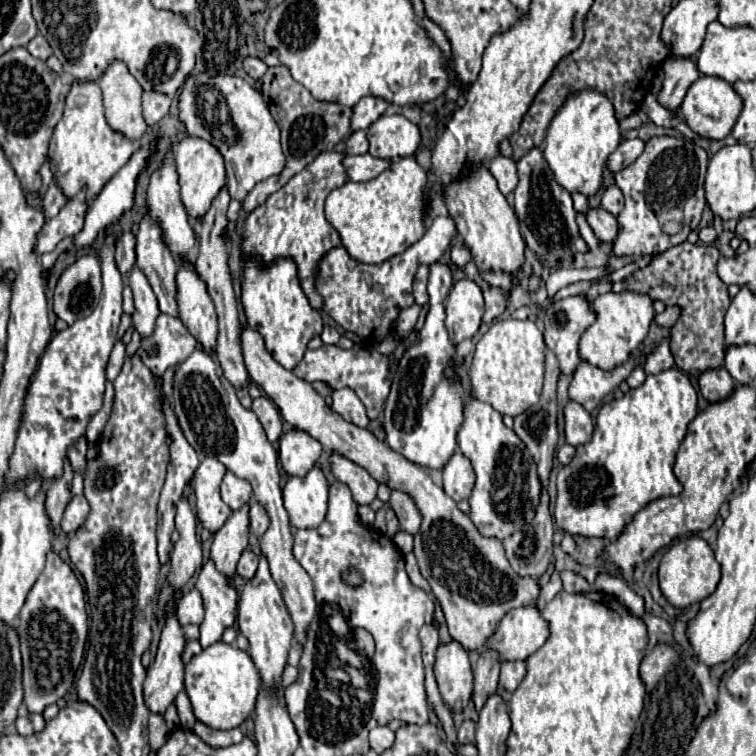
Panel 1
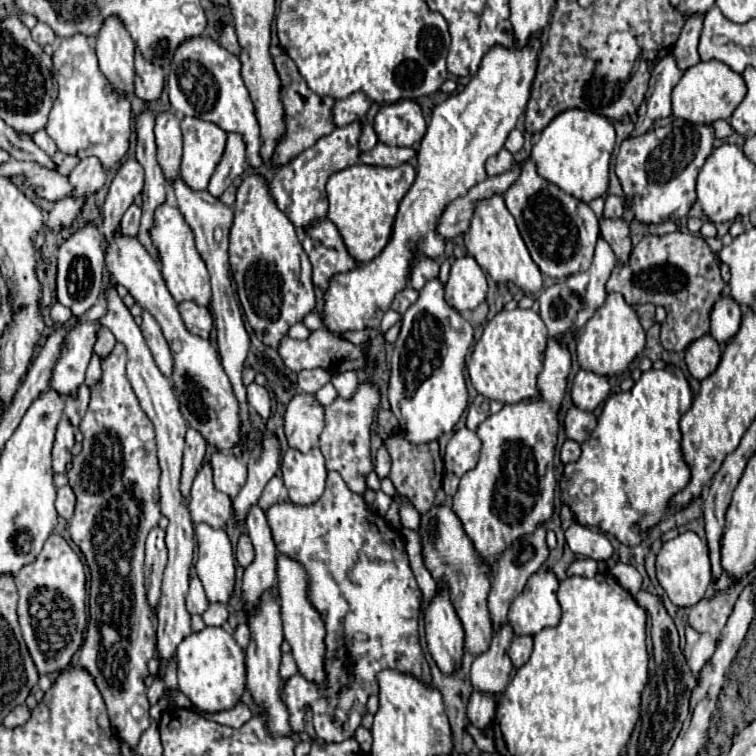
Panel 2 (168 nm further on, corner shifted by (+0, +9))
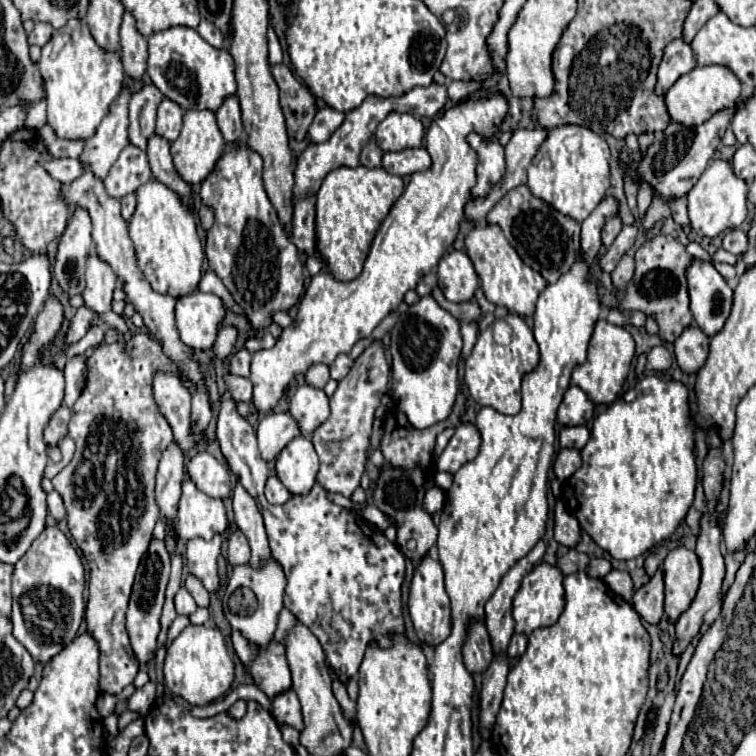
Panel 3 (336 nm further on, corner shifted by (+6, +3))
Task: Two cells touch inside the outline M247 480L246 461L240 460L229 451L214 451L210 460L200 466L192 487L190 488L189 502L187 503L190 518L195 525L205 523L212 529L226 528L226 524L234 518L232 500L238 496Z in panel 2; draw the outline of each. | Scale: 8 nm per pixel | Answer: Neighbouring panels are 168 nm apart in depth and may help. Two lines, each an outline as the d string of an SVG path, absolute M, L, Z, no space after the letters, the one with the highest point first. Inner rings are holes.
M217 450L210 455L209 465L215 489L235 499L247 480L246 461L235 457L232 452Z
M209 462L203 463L194 477L187 506L195 525L205 523L212 529L226 528L234 518L231 498L214 487Z

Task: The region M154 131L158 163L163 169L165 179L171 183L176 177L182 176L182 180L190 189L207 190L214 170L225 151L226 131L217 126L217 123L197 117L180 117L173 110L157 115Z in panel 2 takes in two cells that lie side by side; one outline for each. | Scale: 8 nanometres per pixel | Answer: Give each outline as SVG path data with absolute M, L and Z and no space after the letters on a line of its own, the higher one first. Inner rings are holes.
M173 110L158 114L154 131L158 163L163 169L165 179L171 183L180 176L180 163L183 155L181 117Z
M181 117L183 155L180 176L190 189L207 190L214 170L220 163L227 133L217 123L197 117Z

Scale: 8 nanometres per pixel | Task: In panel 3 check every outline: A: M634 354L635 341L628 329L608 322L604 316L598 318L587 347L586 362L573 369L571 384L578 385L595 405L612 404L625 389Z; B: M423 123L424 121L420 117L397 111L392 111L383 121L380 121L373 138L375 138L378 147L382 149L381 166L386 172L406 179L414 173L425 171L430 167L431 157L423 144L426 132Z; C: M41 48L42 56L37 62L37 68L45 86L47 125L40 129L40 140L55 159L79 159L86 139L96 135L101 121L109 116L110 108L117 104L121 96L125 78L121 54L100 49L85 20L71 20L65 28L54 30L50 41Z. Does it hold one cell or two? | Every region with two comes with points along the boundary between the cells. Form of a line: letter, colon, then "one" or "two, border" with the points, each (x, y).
A: one
B: two, border (423, 146), (403, 148), (383, 152)
C: two, border (47, 123), (56, 136), (62, 139), (79, 139), (84, 142)

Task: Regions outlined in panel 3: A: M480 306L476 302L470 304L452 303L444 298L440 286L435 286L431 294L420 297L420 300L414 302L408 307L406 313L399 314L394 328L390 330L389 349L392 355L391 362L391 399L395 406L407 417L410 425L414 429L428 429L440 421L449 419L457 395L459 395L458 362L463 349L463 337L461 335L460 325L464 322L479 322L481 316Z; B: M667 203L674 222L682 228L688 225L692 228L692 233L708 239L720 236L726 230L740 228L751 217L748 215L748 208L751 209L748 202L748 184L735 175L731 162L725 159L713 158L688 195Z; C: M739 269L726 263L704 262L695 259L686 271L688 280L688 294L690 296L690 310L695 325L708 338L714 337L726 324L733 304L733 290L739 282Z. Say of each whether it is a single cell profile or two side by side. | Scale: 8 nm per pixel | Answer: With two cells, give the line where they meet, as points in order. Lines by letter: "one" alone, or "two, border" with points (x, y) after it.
A: two, border (431, 294), (443, 308), (460, 321)
B: two, border (685, 196), (686, 214), (690, 225)
C: two, border (713, 262), (714, 268), (733, 289)

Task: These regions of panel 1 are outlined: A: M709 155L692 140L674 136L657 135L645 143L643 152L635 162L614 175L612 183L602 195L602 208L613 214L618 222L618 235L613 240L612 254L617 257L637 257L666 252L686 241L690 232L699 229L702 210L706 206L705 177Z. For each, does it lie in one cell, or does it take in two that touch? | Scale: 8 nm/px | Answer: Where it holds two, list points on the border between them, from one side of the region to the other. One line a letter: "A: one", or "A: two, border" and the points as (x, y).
A: two, border (614, 182), (623, 197), (623, 205), (615, 217)

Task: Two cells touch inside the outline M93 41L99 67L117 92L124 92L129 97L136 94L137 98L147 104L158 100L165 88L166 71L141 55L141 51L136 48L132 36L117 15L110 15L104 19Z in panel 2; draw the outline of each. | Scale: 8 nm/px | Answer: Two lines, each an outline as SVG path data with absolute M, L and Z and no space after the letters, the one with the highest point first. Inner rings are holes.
M117 15L102 23L94 38L98 64L117 92L131 97L134 92L134 52L137 49L125 25Z
M135 50L133 88L137 98L147 104L156 102L165 88L165 76L166 71L162 67L149 62L140 50Z

